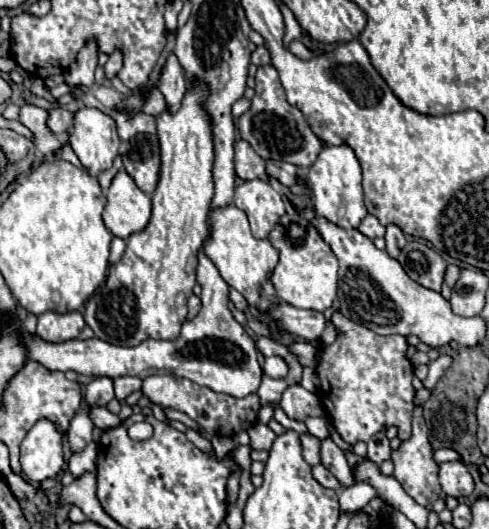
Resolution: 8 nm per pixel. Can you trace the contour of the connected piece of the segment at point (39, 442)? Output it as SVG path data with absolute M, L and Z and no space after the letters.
M38 421L20 445L22 473L28 483L38 485L48 477L56 477L64 465L62 435L52 421Z

